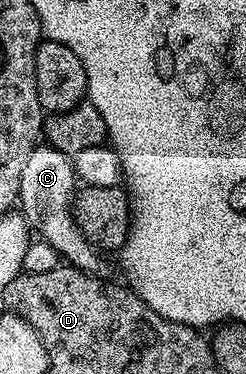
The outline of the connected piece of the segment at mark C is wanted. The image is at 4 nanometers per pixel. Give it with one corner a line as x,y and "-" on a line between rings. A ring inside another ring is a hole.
42,143
33,151
31,158
27,158
27,163
23,165
23,178
19,178
19,194
17,195
19,211
25,217
26,225
32,231
34,228
37,231
34,233
40,239
51,242
51,246
55,246
62,261
68,262
72,267
80,268
83,272
93,274
98,271
96,268
101,264
102,253
81,233
81,227
77,225
77,219
73,217
73,202
78,188
77,172
73,168
70,156
55,150
50,144

